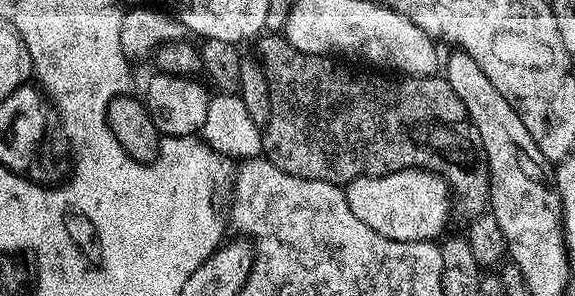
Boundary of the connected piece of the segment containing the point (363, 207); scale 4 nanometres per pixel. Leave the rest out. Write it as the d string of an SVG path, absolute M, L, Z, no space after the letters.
M407 168L385 176L359 176L346 185L344 197L346 202L350 202L350 210L354 210L354 218L366 222L370 230L382 234L382 238L387 240L407 244L417 244L423 240L432 242L443 237L448 215L451 217L454 212L448 183L422 168Z

